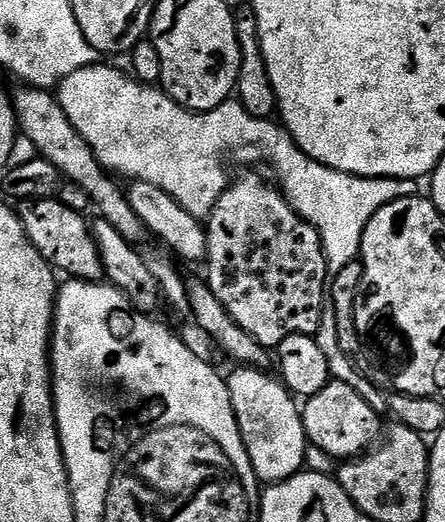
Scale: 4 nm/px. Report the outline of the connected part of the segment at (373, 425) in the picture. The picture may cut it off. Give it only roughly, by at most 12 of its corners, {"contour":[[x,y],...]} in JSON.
{"contour":[[341,380],[302,408],[308,441],[356,459],[384,434],[381,415]]}

